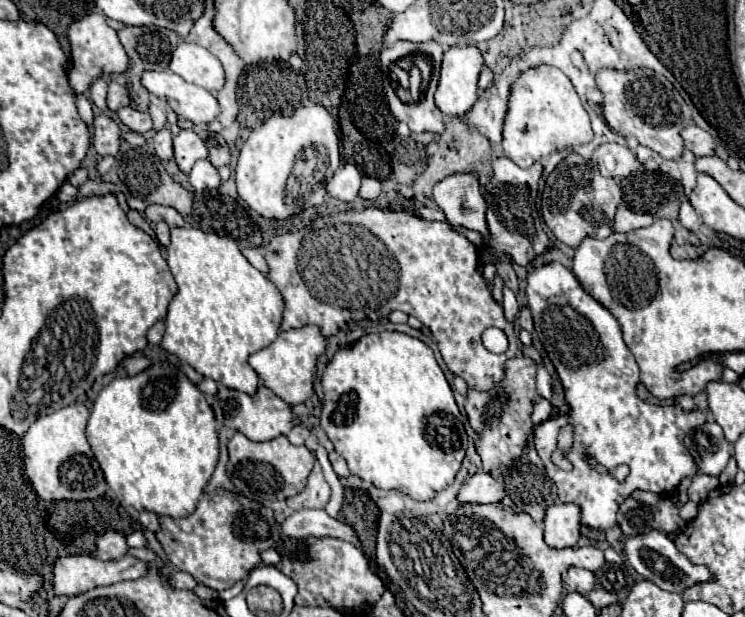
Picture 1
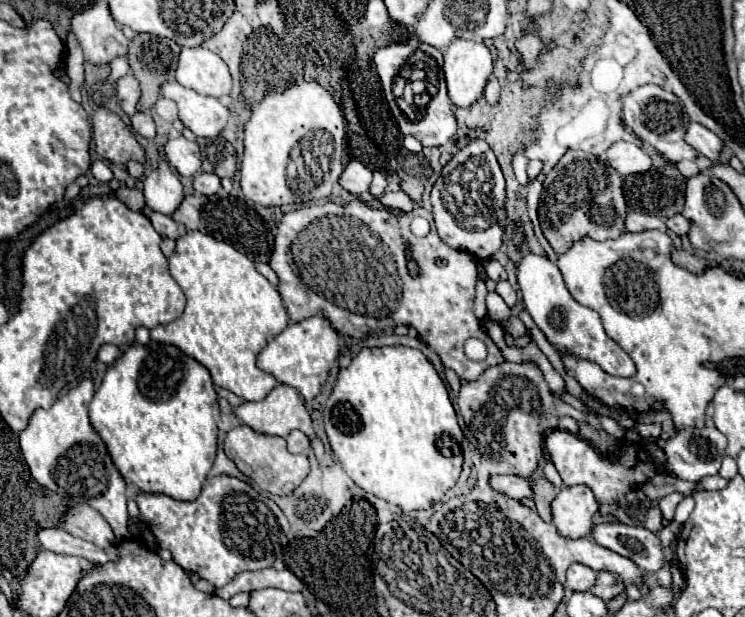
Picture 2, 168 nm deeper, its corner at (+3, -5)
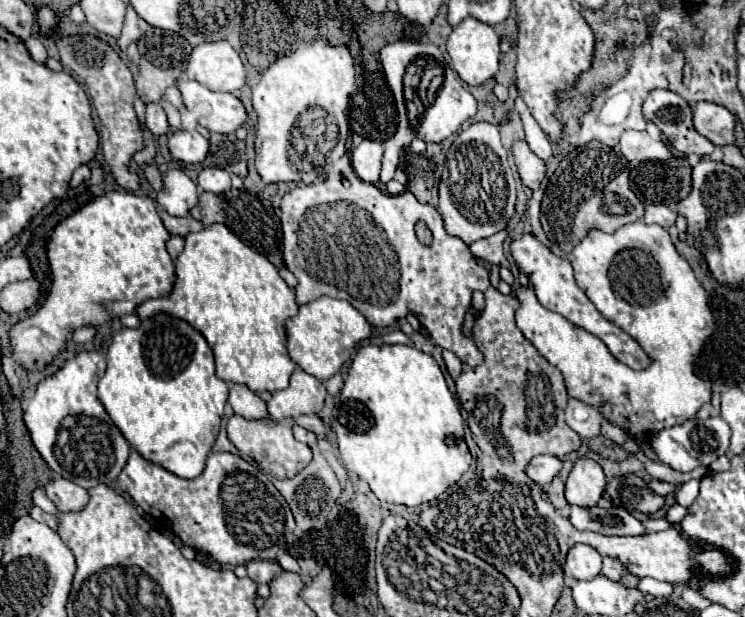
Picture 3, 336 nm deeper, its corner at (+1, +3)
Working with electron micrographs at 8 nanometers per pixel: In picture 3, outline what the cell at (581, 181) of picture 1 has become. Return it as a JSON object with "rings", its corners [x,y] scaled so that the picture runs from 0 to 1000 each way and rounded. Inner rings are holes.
{"rings":[[[791,229],[788,235],[769,241],[750,264],[748,277],[737,287],[726,326],[729,374],[737,391],[748,394],[756,407],[766,407],[796,368],[812,378],[826,378],[831,368],[858,358],[863,345],[866,335],[844,300],[842,258],[804,229]]]}

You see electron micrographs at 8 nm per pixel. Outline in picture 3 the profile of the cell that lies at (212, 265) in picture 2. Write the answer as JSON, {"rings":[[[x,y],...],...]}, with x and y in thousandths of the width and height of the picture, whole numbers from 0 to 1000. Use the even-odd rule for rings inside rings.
{"rings":[[[283,365],[267,378],[254,378],[248,384],[248,404],[235,423],[235,459],[224,481],[197,485],[184,494],[181,511],[187,517],[197,517],[208,507],[227,507],[251,524],[256,524],[264,536],[272,540],[281,562],[289,575],[291,611],[305,621],[326,621],[337,634],[377,634],[388,627],[388,611],[396,601],[399,588],[385,572],[385,540],[383,520],[396,514],[401,504],[396,472],[385,465],[377,452],[372,433],[353,417],[350,410],[334,404],[323,387],[318,387],[302,365]]]}

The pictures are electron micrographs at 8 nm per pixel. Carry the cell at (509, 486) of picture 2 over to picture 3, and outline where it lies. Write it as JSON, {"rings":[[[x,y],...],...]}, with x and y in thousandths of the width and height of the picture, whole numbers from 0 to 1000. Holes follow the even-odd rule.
{"rings":[[[721,737],[707,754],[707,770],[718,783],[723,783],[723,786],[732,789],[732,786],[740,783],[740,776],[745,770],[750,770],[753,757],[756,757],[756,747],[750,741],[745,741],[745,737]]]}

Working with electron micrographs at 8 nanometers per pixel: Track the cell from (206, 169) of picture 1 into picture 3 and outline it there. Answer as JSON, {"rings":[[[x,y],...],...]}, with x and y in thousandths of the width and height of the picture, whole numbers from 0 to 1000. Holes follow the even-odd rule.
{"rings":[[[272,274],[264,290],[267,303],[272,310],[281,310],[286,316],[299,316],[302,310],[310,306],[310,287],[305,277],[297,274]]]}

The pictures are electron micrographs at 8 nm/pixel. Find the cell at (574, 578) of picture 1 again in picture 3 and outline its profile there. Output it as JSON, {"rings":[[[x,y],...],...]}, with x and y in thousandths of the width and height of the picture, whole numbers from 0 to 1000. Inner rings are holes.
{"rings":[[[774,880],[761,896],[758,929],[769,938],[796,938],[807,929],[807,900],[799,887]]]}

